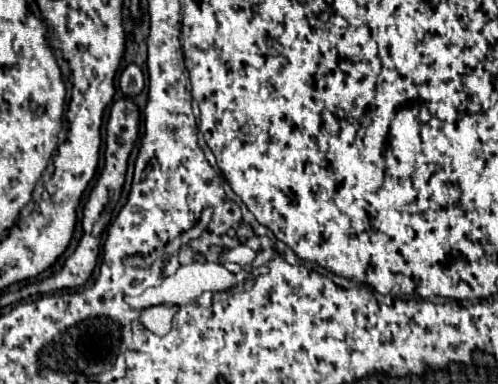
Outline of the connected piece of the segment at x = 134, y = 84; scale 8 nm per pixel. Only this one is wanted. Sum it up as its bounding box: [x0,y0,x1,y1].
[120,65,144,97]

